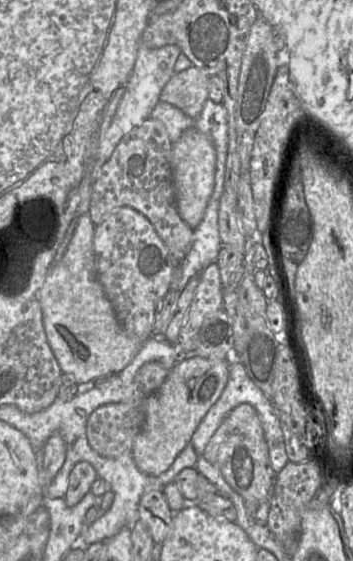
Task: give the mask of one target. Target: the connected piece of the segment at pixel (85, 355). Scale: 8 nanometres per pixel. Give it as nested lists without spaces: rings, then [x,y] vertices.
[[[89,213],[79,217],[66,252],[58,263],[52,261],[37,296],[49,346],[61,371],[74,379],[79,392],[93,388],[95,379],[121,372],[143,344],[123,328],[97,278],[93,246],[95,226]]]

